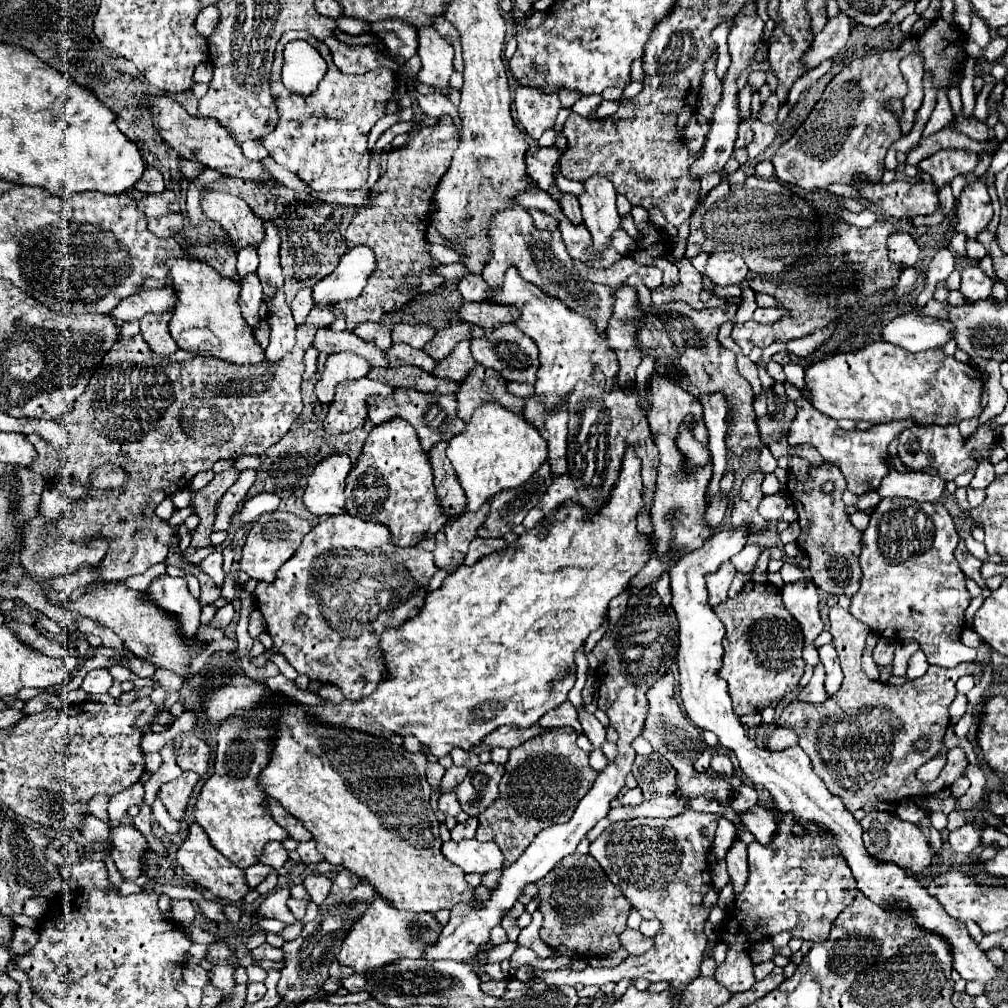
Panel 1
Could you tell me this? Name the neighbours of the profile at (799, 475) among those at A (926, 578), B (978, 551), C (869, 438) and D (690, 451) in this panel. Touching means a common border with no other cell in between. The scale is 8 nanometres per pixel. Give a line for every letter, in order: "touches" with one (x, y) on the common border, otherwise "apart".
A: touches (859, 565)
B: apart
C: touches (840, 471)
D: apart

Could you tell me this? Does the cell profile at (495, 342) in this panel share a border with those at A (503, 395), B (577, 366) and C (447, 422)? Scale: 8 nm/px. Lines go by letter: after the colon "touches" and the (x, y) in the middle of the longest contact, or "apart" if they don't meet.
A: touches (493, 369)
B: touches (537, 348)
C: apart

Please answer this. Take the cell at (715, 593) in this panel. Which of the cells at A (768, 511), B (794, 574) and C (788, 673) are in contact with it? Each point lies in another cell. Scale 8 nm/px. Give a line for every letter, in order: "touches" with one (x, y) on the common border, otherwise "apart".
A: apart
B: apart
C: touches (720, 602)

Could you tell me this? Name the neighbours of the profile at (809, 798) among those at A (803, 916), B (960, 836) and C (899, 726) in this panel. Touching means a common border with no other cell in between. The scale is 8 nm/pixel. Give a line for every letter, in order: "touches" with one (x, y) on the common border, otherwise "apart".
A: touches (849, 870)
B: apart
C: touches (822, 779)

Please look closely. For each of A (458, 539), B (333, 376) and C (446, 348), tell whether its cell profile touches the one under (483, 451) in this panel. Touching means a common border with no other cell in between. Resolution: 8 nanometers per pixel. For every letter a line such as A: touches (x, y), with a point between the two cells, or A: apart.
A: touches (478, 510)
B: apart
C: apart

